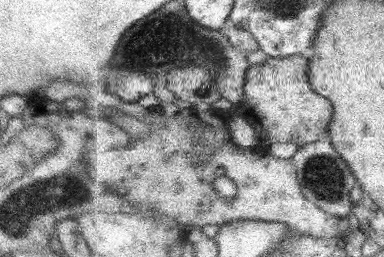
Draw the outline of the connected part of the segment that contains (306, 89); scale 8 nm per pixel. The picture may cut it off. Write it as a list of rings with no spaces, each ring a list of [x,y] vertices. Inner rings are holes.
[[[298,56],[272,58],[251,65],[245,85],[246,119],[252,123],[260,139],[274,143],[306,143],[320,141],[329,129],[334,115],[333,103],[312,89],[310,59]]]

